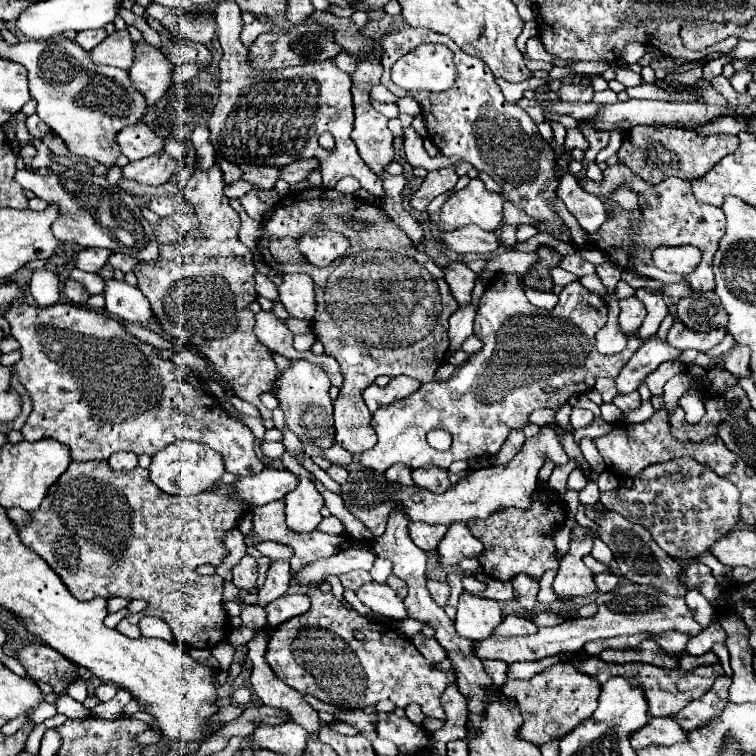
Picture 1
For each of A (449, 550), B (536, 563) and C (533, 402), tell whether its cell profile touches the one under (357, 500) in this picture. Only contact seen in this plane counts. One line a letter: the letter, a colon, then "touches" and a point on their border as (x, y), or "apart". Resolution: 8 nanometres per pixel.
A: touches (457, 521)
B: touches (506, 507)
C: touches (368, 467)

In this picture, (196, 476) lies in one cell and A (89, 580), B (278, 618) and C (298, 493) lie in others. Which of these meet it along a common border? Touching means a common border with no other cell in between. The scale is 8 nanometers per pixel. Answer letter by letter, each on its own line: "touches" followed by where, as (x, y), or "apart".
A: touches (172, 493)
B: apart
C: apart

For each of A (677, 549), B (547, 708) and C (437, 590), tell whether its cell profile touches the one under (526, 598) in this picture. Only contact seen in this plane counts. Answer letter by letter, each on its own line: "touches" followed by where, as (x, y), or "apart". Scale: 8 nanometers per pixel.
A: apart
B: apart
C: apart

